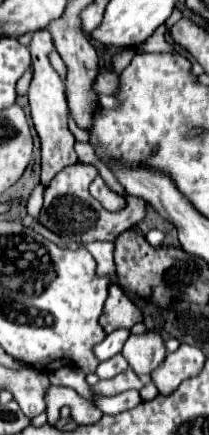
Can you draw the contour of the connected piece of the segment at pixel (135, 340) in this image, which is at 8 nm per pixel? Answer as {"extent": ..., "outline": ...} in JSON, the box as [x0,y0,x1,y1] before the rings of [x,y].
{"extent":[123,332,165,378],"outline":[[[157,332],[131,334],[123,346],[123,356],[129,366],[143,378],[147,378],[163,360],[165,360],[165,344]]]}

